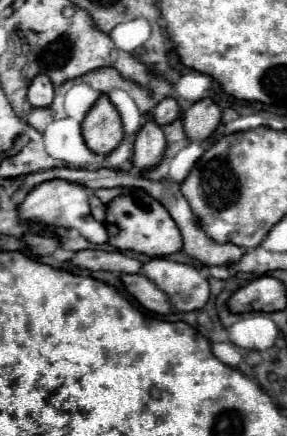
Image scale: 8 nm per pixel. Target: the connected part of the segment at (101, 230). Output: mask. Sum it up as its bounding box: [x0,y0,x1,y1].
[17,180,107,244]

